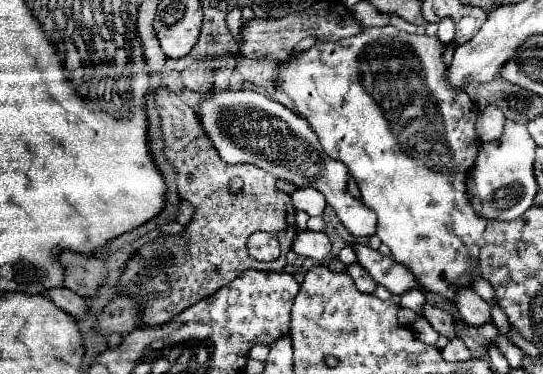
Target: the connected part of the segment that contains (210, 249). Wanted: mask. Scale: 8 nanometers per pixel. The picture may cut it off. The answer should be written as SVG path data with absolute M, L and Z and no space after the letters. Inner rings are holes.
M160 87L154 99L162 117L166 157L174 167L180 167L178 187L186 189L184 197L186 201L192 201L196 213L194 219L184 227L184 233L144 245L122 275L120 293L130 293L144 303L140 327L168 323L168 319L198 303L200 299L212 297L218 289L226 287L246 269L284 271L286 253L290 251L296 235L296 209L290 195L276 189L274 175L268 175L264 169L250 163L224 163L204 127L200 125L196 111L182 103L170 89ZM234 177L244 181L240 193L230 193L230 181ZM256 231L268 231L278 237L282 255L276 261L256 261L248 253L246 241Z

